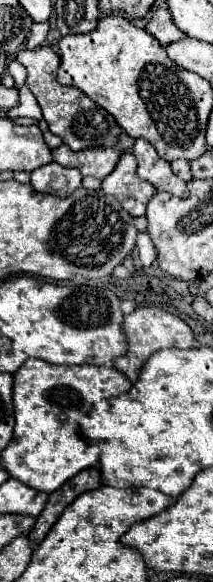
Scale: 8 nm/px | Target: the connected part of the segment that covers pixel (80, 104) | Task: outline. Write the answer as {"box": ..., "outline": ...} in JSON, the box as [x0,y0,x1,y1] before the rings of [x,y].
{"box":[16,47,122,151],"outline":[[[40,47],[34,51],[20,51],[16,57],[28,71],[26,85],[38,99],[38,105],[42,109],[42,115],[48,123],[48,129],[58,135],[64,145],[68,145],[72,151],[92,149],[92,147],[116,147],[118,137],[122,133],[122,127],[116,123],[116,119],[106,113],[100,105],[96,105],[92,99],[88,99],[82,91],[74,87],[64,87],[56,81],[56,71],[60,65],[60,57],[50,47]]]}

